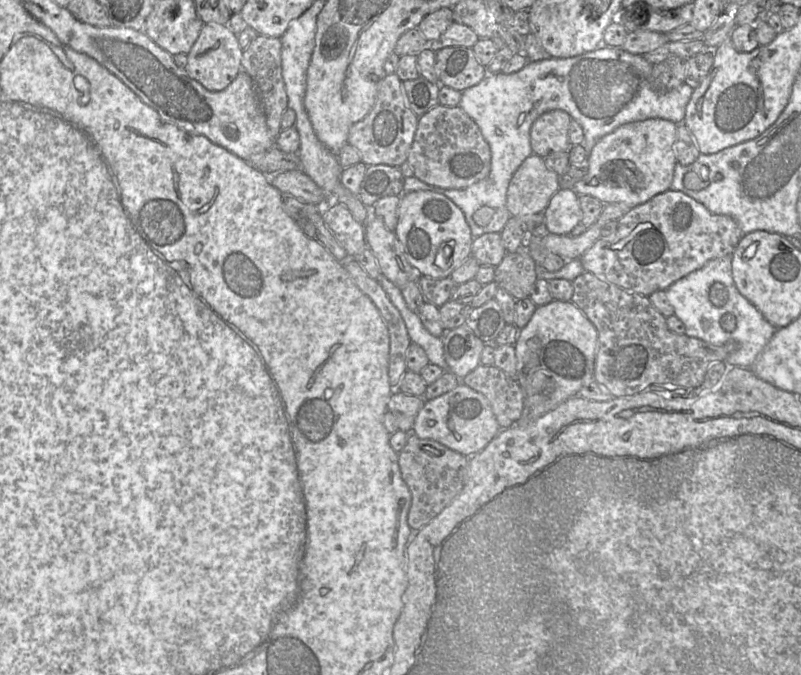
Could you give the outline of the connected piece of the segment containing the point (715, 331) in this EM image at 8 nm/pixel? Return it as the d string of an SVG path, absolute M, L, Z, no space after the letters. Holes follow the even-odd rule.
M731 256L713 259L702 268L677 280L667 288L666 297L674 309L674 315L683 322L685 335L715 346L736 344L736 349L725 359L729 367L750 368L778 329L738 291L732 278ZM728 313L736 318L736 328L731 332L725 331L720 324L721 317Z

